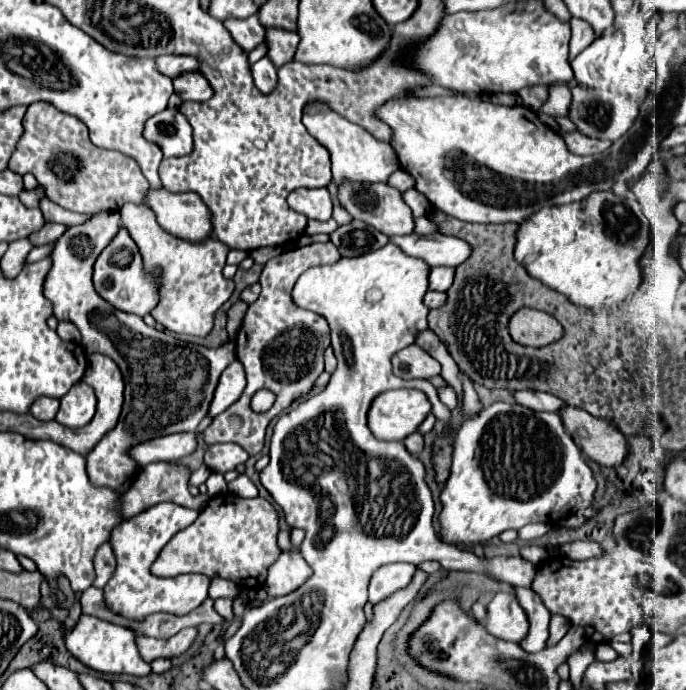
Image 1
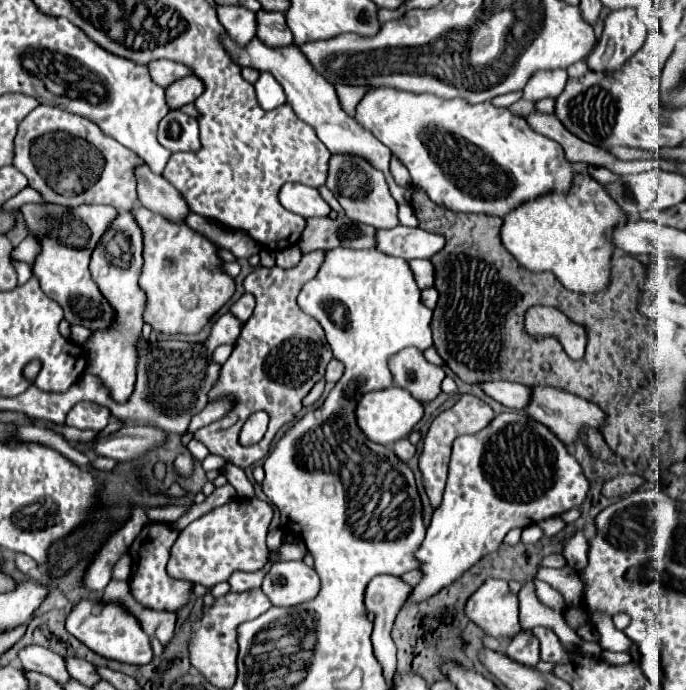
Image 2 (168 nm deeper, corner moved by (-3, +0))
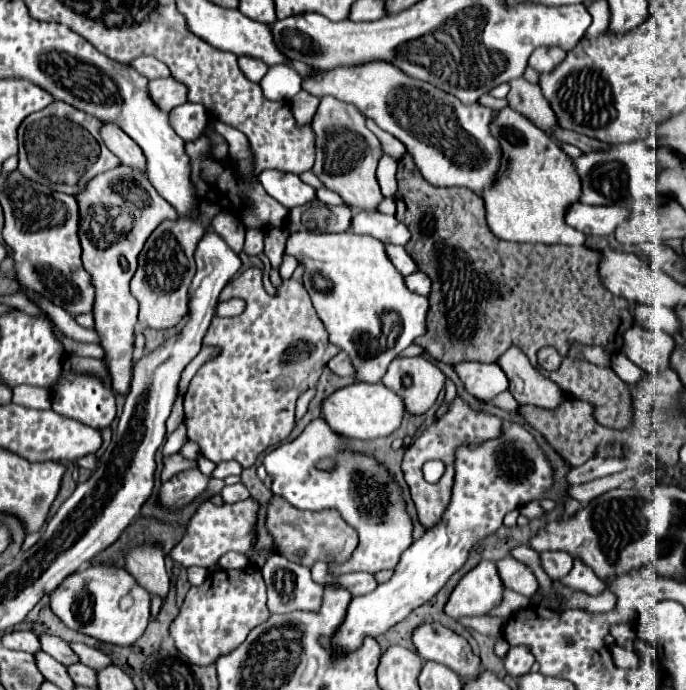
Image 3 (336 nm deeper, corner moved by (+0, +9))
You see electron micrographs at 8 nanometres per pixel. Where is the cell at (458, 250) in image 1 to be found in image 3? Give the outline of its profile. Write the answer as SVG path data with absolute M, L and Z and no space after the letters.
M354 211L354 223L350 225L350 231L394 245L406 245L410 241L410 231L394 215L384 215L378 211Z

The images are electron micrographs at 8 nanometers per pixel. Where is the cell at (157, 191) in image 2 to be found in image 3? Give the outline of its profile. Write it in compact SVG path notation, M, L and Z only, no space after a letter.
M102 123L102 139L106 147L120 159L120 163L146 171L146 159L144 159L142 149L118 125Z

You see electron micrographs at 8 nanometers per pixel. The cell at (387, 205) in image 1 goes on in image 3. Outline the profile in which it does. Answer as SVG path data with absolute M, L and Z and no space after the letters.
M322 97L310 127L316 135L314 175L324 183L324 187L338 193L354 209L376 211L376 205L384 199L376 181L376 165L384 151L378 137L366 127L366 117L350 103Z

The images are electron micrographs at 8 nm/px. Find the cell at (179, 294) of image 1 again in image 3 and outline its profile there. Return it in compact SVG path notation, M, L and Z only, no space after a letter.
M204 201L202 217L190 219L190 221L182 219L182 217L176 221L164 221L148 237L148 241L138 257L138 269L130 281L130 291L136 297L136 301L140 303L138 321L144 327L170 329L188 313L188 287L190 287L190 281L196 271L194 251L218 211L220 211L218 205Z

